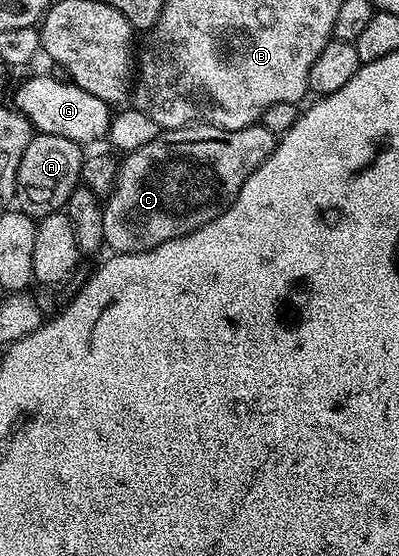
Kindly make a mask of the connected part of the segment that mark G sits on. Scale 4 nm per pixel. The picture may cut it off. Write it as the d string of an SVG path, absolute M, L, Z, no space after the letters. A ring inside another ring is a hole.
M28 77L16 89L16 112L27 117L36 133L62 135L77 143L96 141L105 136L110 120L110 105L95 98L82 87L67 83L63 85L52 77Z

